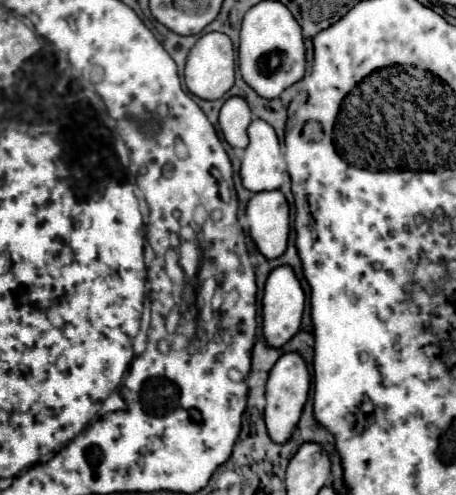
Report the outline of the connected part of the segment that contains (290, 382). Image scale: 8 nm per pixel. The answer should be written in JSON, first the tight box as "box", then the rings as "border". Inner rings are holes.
{"box":[264,353,310,443],"border":[[[284,353],[270,371],[268,385],[266,385],[266,407],[264,407],[264,421],[268,427],[268,435],[274,443],[286,443],[292,437],[292,431],[298,425],[302,407],[308,399],[310,391],[310,373],[306,369],[304,359],[298,353]]]}

